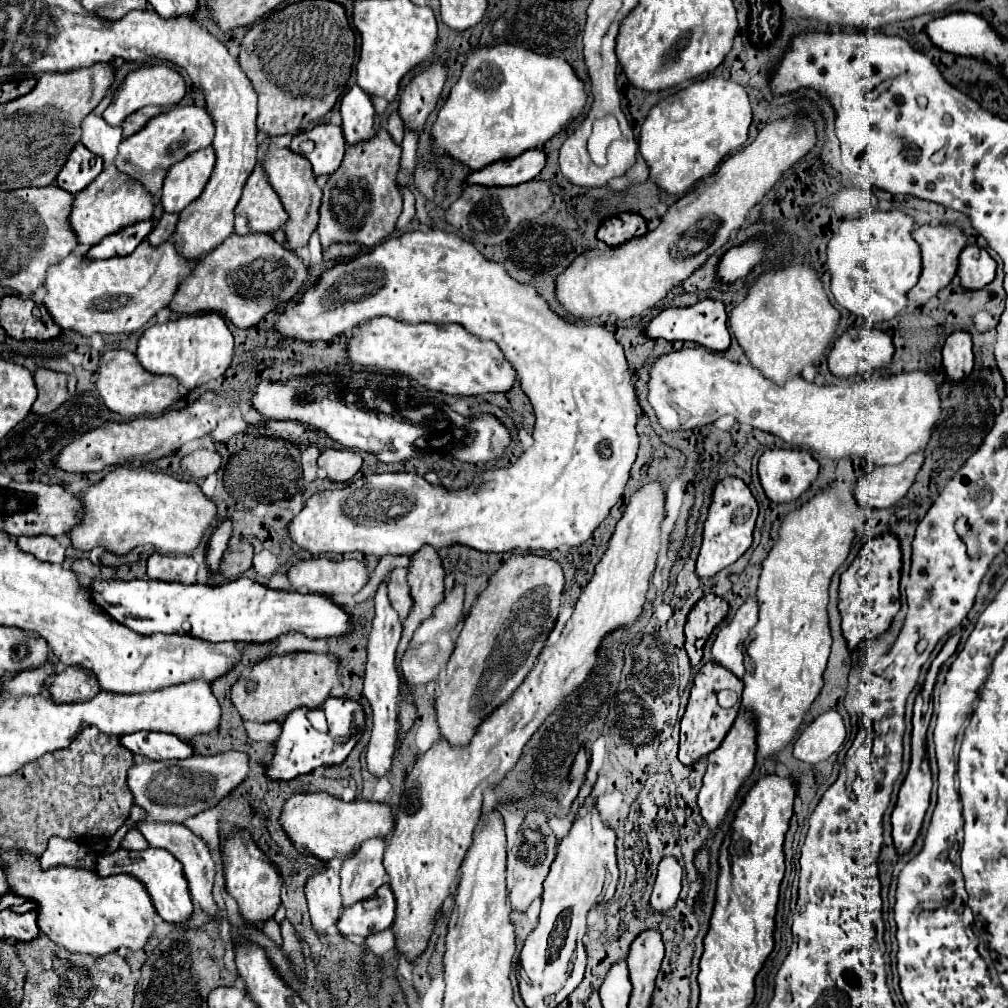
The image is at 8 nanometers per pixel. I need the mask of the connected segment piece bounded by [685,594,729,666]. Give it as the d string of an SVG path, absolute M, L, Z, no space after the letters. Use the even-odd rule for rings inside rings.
M705 594L687 614L685 620L685 650L691 660L691 666L697 666L703 656L703 644L711 636L713 628L727 616L729 604L715 596Z

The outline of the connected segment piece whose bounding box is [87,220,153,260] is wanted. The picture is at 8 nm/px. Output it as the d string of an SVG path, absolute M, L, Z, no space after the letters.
M145 220L145 222L137 222L133 226L125 226L125 230L119 230L117 234L103 238L97 246L93 246L87 256L89 258L99 258L99 260L107 260L113 256L127 256L131 254L139 242L143 242L149 232L153 230L153 220Z

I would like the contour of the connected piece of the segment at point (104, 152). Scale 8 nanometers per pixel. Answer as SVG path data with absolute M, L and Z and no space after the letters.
M91 112L81 122L81 144L89 148L93 154L99 154L105 164L113 164L117 156L117 148L121 144L121 128L109 126L101 116Z

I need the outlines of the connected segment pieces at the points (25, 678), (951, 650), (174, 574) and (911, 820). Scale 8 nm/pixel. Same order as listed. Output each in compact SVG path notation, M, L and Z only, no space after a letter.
M43 664L41 668L35 670L25 670L19 672L13 680L9 680L7 684L7 694L9 696L21 696L23 692L27 694L39 694L43 688L43 680L55 674L55 666L53 664Z
M958 634L950 636L937 657L932 661L924 681L932 682L932 690L934 689L940 668L956 652L959 641L960 636Z
M151 554L147 560L147 576L153 580L195 584L197 582L197 562L191 556L169 556Z
M921 695L915 698L913 715L912 715L912 732L911 732L911 766L909 766L909 772L899 788L899 796L897 796L897 806L893 810L893 840L895 840L895 846L897 846L897 852L899 854L905 854L919 830L921 830L921 824L923 824L923 816L929 808L929 794L931 794L931 786L933 786L933 780L931 780L931 768L929 768L929 756L927 754L927 748L925 748L925 732L929 727L931 717L933 715L933 706L930 704L928 712L923 714L923 699Z

